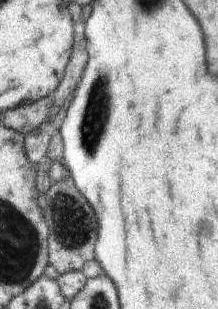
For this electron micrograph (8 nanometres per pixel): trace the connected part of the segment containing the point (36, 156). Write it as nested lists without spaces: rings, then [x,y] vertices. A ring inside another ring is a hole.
[[[73,94],[69,96],[69,102],[65,102],[65,106],[61,106],[61,110],[53,116],[53,120],[43,124],[43,129],[39,134],[27,134],[24,145],[25,154],[29,157],[29,162],[37,166],[39,162],[43,162],[47,158],[47,152],[49,152],[47,148],[49,142],[51,142],[51,137],[59,131],[61,122],[65,118],[65,112],[72,98],[74,98]]]

